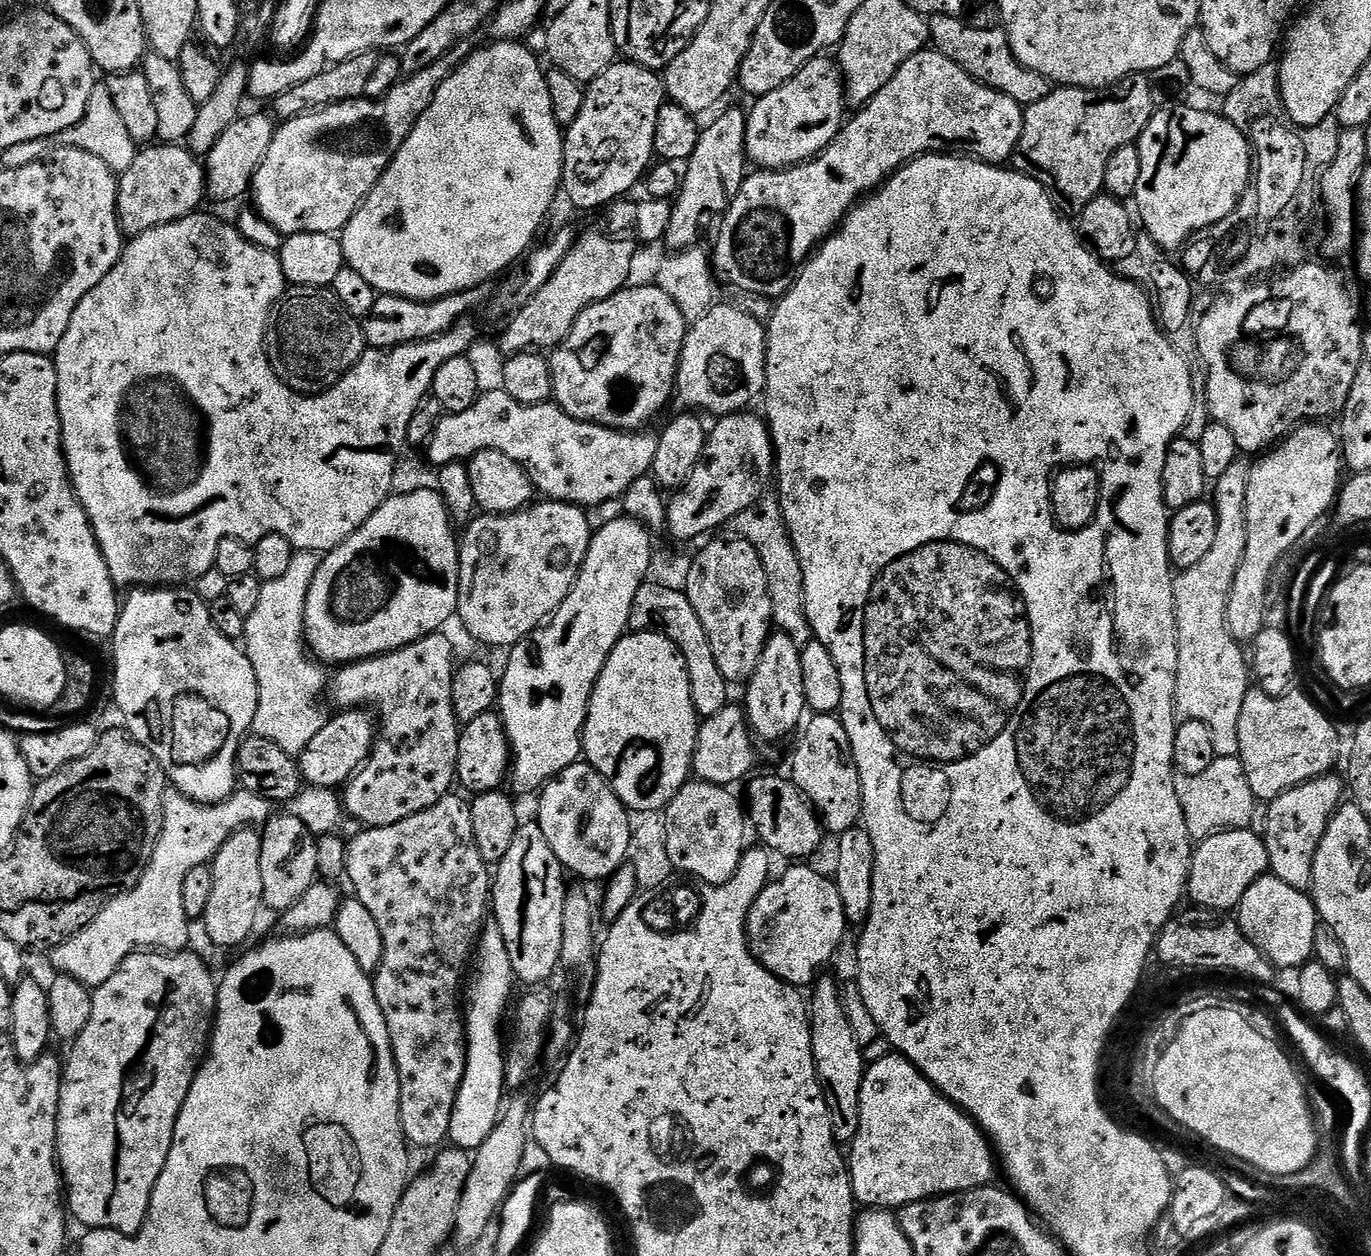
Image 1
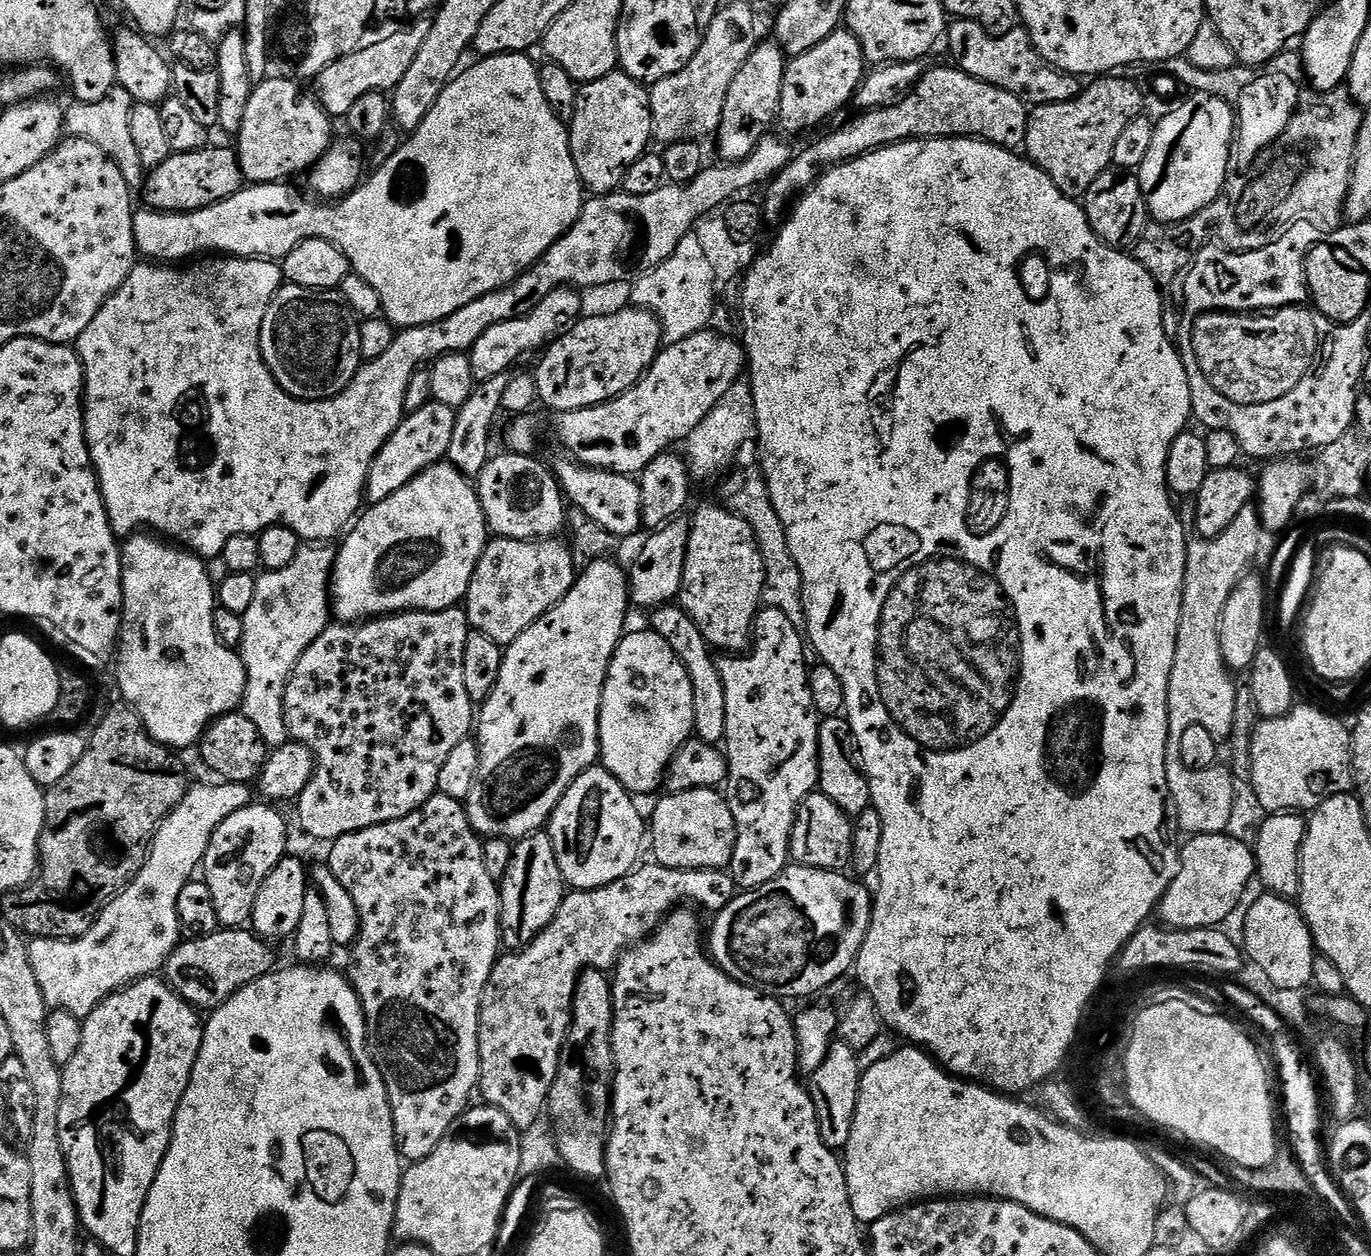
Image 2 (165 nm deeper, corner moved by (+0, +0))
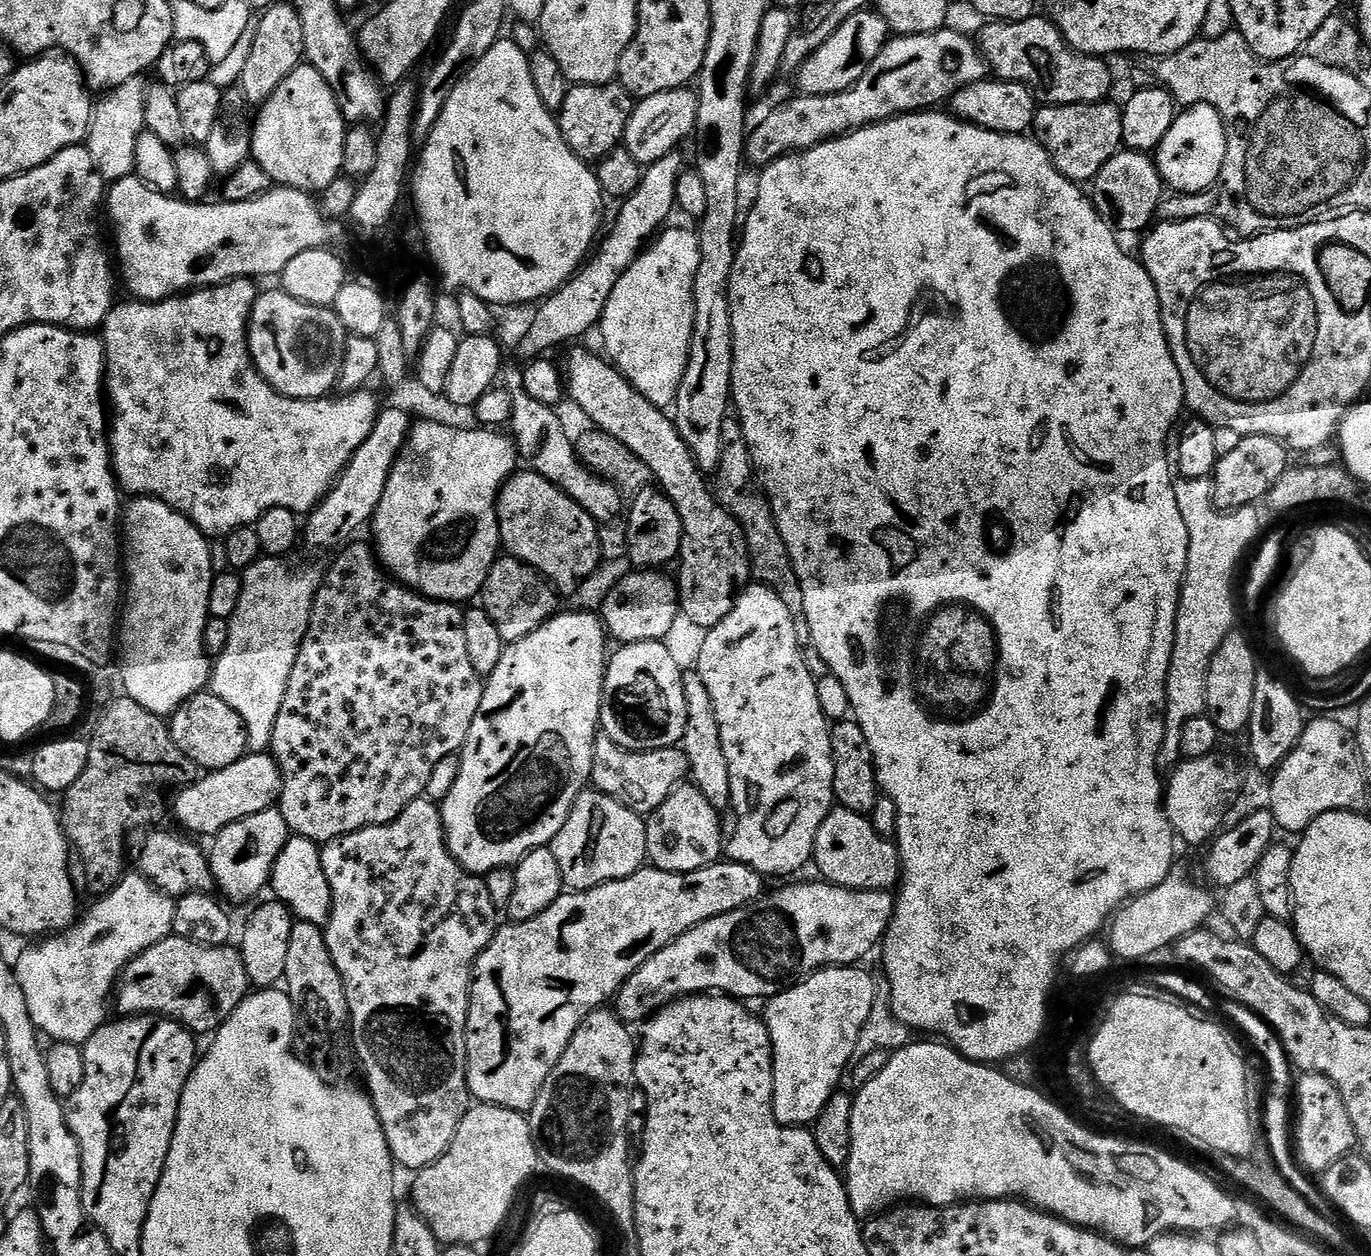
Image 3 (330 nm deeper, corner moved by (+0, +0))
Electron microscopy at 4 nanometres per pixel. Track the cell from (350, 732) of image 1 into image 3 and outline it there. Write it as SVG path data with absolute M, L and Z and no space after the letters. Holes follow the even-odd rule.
M251 753L234 762L234 766L226 766L226 770L201 775L196 783L179 789L175 793L176 820L185 828L181 829L193 837L215 837L226 826L242 818L250 818L250 814L262 814L262 810L273 807L279 801L283 781L280 767L271 754Z

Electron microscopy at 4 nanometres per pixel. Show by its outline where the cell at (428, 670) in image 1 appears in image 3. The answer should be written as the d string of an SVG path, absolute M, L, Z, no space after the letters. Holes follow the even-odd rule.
M352 542L347 546L341 547L335 553L335 556L337 555L336 561L329 566L328 572L326 568L326 571L323 573L320 588L316 591L316 600L312 603L312 620L308 624L302 646L298 650L298 658L294 662L294 670L290 670L290 682L286 682L286 698L282 698L282 710L278 710L278 722L274 722L274 734L272 735L272 747L270 749L270 754L276 760L276 765L280 767L280 776L284 780L280 787L278 807L282 818L286 818L286 826L289 833L301 836L304 839L310 839L319 846L329 844L332 840L337 840L343 836L361 832L364 828L373 828L379 824L389 824L391 820L397 820L400 817L402 810L406 810L406 806L410 806L410 802L421 799L427 793L430 774L433 772L434 766L438 766L438 762L442 762L442 758L457 755L460 749L464 747L466 738L470 734L470 726L474 722L474 714L478 714L478 706L482 702L485 685L485 681L478 674L478 670L474 670L473 664L470 663L470 654L466 650L464 612L461 609L456 609L459 607L455 603L442 600L429 600L427 596L421 596L420 593L413 592L412 589L404 587L403 584L397 582L395 579L389 578L382 571L382 565L374 551L373 545L371 543L356 543Z

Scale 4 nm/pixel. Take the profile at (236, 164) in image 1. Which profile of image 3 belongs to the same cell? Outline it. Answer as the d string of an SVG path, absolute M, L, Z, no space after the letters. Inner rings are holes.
M304 62L259 107L252 126L251 159L266 170L273 185L321 194L342 176L346 121L326 78Z

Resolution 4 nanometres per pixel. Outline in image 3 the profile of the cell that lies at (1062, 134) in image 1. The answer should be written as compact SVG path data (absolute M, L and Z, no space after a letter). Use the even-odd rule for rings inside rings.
M1112 102L1103 104L1079 104L1078 106L1044 106L1037 111L1034 139L1050 154L1052 165L1066 179L1073 182L1091 182L1098 170L1110 162L1121 151L1124 143L1122 134L1122 111Z

